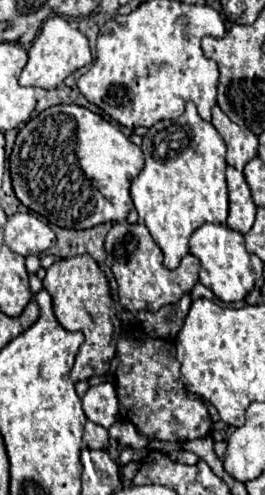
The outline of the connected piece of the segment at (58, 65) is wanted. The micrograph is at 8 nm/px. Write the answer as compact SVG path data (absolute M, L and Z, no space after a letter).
M51 16L43 22L41 32L33 40L29 48L29 62L23 68L19 76L21 86L37 86L37 88L57 88L69 74L79 70L81 66L87 66L93 60L91 50L89 50L89 40L87 36L73 28L63 16Z

